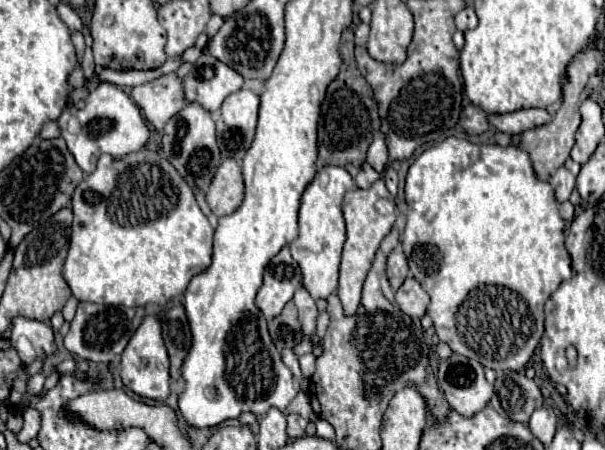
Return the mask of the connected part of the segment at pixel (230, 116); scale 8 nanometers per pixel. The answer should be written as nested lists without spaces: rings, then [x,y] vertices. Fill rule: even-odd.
[[[245,88],[227,96],[221,104],[217,114],[217,144],[225,158],[243,160],[255,136],[257,110],[259,96]]]

